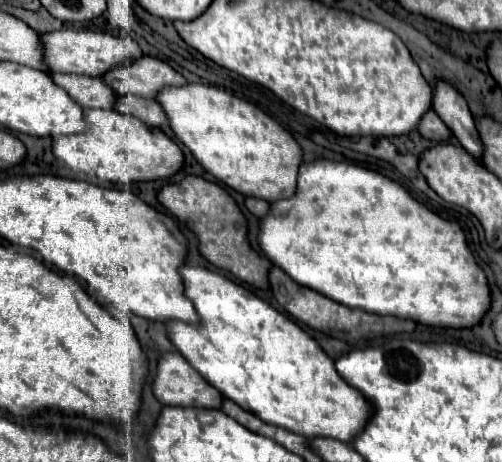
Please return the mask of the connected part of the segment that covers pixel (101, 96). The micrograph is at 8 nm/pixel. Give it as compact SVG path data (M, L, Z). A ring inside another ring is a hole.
M51 74L51 80L83 108L113 108L115 92L105 82L101 82L101 78L81 74Z

